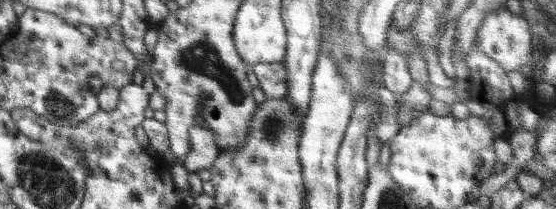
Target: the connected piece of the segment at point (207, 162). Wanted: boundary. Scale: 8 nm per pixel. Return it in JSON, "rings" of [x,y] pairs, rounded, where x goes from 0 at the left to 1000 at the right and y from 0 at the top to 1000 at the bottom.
{"rings":[[[353,550],[351,593],[342,608],[342,737],[333,751],[329,789],[340,823],[353,823],[360,809],[376,809],[396,742],[388,708],[388,660],[381,622],[365,608],[363,555]]]}

